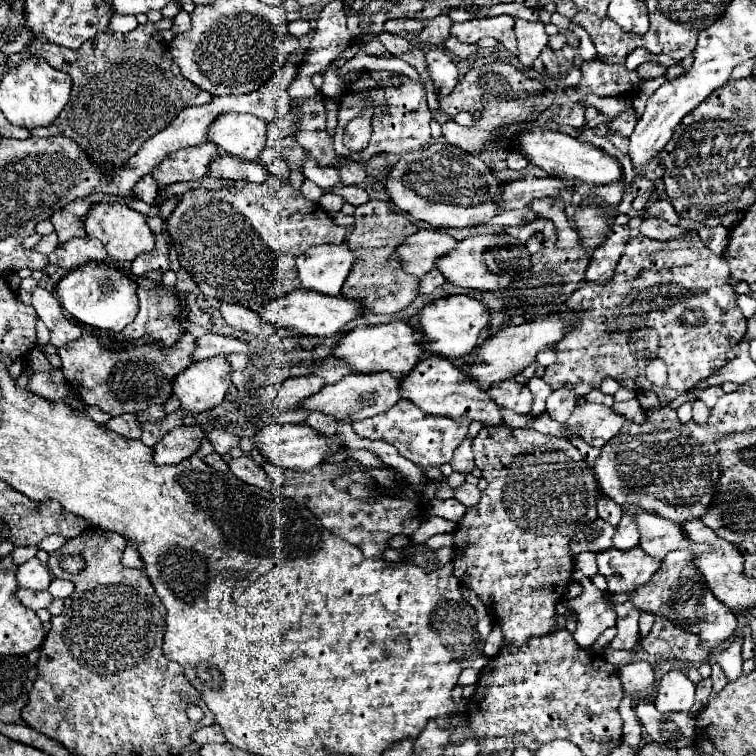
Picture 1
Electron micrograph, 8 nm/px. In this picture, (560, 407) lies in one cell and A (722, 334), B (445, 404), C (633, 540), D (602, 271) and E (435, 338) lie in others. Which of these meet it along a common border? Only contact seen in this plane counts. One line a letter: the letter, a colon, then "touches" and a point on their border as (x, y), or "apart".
A: touches (570, 388)
B: apart
C: apart
D: apart
E: apart

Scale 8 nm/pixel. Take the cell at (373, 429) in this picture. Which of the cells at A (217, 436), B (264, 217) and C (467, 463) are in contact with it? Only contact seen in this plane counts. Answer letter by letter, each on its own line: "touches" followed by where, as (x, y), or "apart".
A: apart
B: apart
C: touches (457, 447)

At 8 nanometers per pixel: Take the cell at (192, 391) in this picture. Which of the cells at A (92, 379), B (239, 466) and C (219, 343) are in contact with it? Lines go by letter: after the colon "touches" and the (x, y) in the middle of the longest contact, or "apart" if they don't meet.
A: touches (175, 376)
B: apart
C: touches (208, 357)

